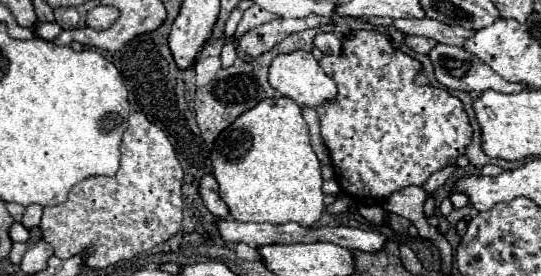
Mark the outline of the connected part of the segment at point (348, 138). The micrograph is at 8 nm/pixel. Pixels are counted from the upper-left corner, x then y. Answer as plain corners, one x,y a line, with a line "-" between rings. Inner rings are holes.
351,30
343,38
341,54
325,54
319,66
337,84
337,96
317,108
321,138
329,150
341,192
355,204
383,206
393,192
407,186
423,186
433,172
457,164
457,158
463,156
465,148
471,144
473,128
463,102
445,88
417,86
415,78
421,72
421,62
395,50
387,32
-
331,104
339,110
331,110

